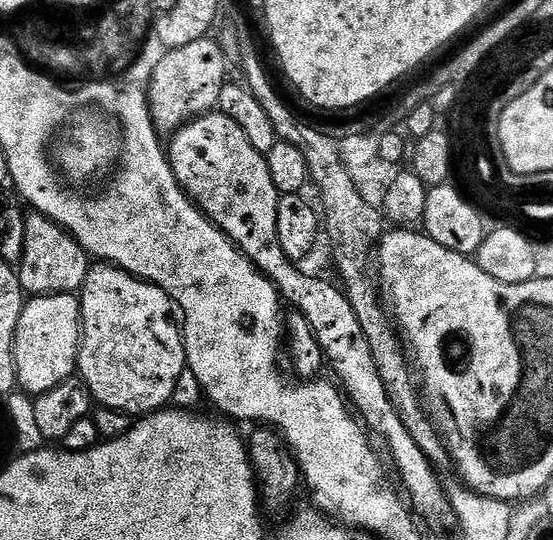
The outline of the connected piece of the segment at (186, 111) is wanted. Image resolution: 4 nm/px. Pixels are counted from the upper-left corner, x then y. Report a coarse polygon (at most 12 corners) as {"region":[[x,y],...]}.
{"region":[[170,49],[149,82],[158,131],[218,109],[225,50]]}

